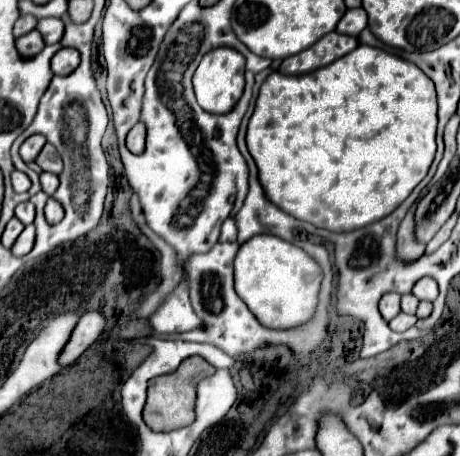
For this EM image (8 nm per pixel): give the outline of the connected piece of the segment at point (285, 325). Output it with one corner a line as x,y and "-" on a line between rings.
275,235
251,237
235,257
235,291
257,321
269,329
293,329
311,321
319,305
321,281
321,265
303,249

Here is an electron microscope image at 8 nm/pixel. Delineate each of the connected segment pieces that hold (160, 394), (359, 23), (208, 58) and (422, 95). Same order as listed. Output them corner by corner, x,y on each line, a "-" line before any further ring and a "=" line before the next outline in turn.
203,357
185,359
175,373
155,377
149,381
147,405
143,409
143,419
153,431
173,431
187,427
195,419
195,387
203,375
209,373
209,363
=
361,7
359,9
347,9
347,13
341,17
341,21
337,25
337,33
357,37
365,27
367,27
365,9
361,9
=
229,47
211,49
201,59
201,63
193,75
193,87
195,87
199,105
209,113
217,113
217,115
229,113
243,93
243,85
245,85
243,73
245,73
245,57
239,51
229,49
=
359,45
349,55
337,59
335,63
329,63
327,67
321,67
321,69
313,71
313,73
305,73
305,75
271,73
265,79
265,83
261,85
255,111
249,119
247,145
249,145
249,151
251,151
251,155
253,155
253,159
259,167
261,187
263,187
263,191
265,191
265,195
271,203
277,203
277,207
281,207
285,213
293,215
295,219
313,223
315,227
321,227
321,229
327,229
327,231
353,231
353,229
361,229
365,225
371,225
371,223
387,217
425,179
425,175
427,175
427,171
433,163
433,157
435,157
435,127
437,127
437,93
433,91
433,81
411,61
395,57
395,55
391,55
383,49
377,49
377,47

